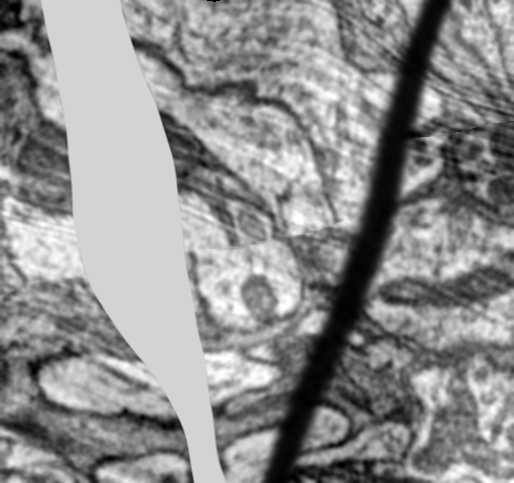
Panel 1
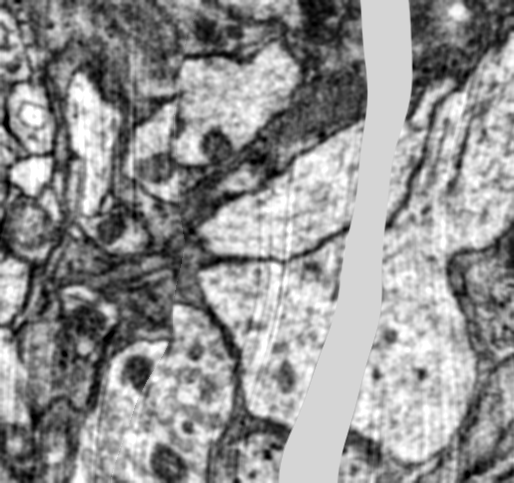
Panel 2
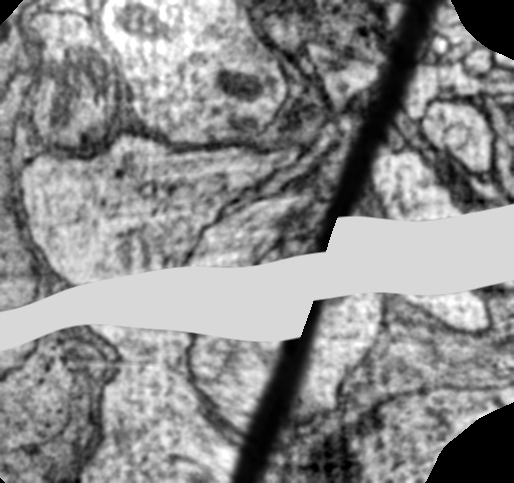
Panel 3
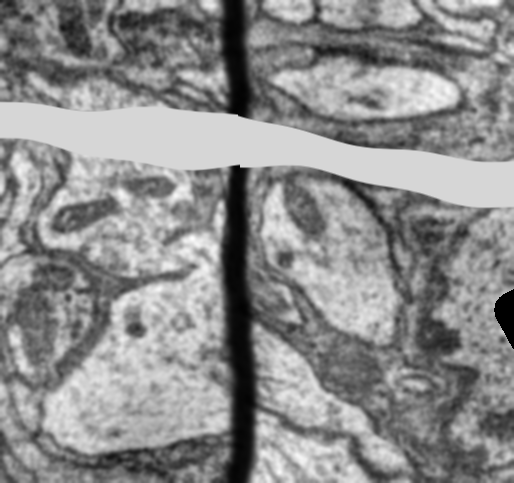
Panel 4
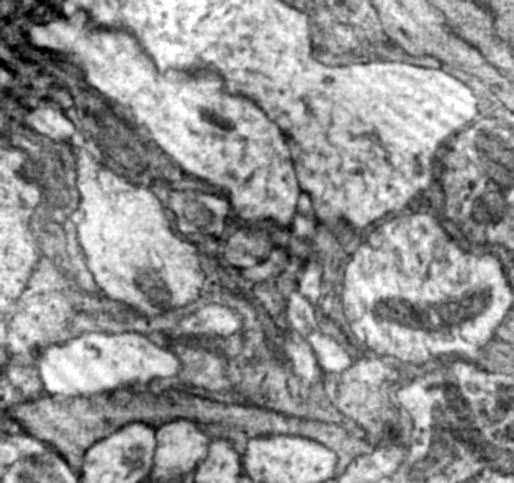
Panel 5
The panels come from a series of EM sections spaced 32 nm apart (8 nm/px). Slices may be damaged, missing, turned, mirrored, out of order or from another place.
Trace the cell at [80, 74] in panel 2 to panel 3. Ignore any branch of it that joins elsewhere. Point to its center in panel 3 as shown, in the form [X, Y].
[411, 190]

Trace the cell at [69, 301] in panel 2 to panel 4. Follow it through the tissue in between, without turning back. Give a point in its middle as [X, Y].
[219, 77]

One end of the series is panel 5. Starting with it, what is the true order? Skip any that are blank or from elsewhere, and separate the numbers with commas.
5, 1, 4, 3, 2

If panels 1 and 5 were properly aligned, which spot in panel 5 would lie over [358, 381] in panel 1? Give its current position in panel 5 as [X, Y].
[346, 411]

